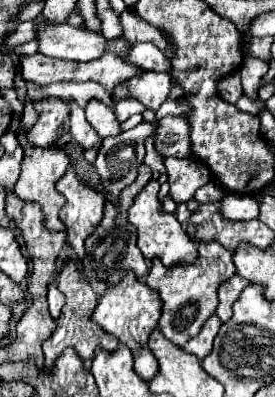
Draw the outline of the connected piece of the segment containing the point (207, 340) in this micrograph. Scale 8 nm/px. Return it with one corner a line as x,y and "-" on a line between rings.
211,315
211,317
207,319
207,323
203,325
203,329
199,331
199,335
193,337
193,339
189,339
189,345
183,345
183,349
185,349
187,353
197,355
199,359
203,359
205,355
211,353
211,349
213,349
213,339
215,339
219,327
221,327
219,317
217,317
217,315

